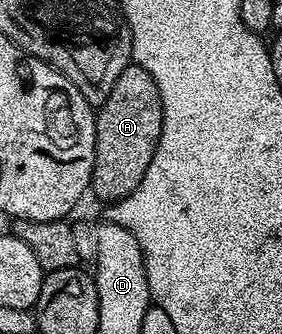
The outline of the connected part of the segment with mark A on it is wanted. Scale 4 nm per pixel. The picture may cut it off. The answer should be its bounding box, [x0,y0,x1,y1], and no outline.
[90,65,162,204]

